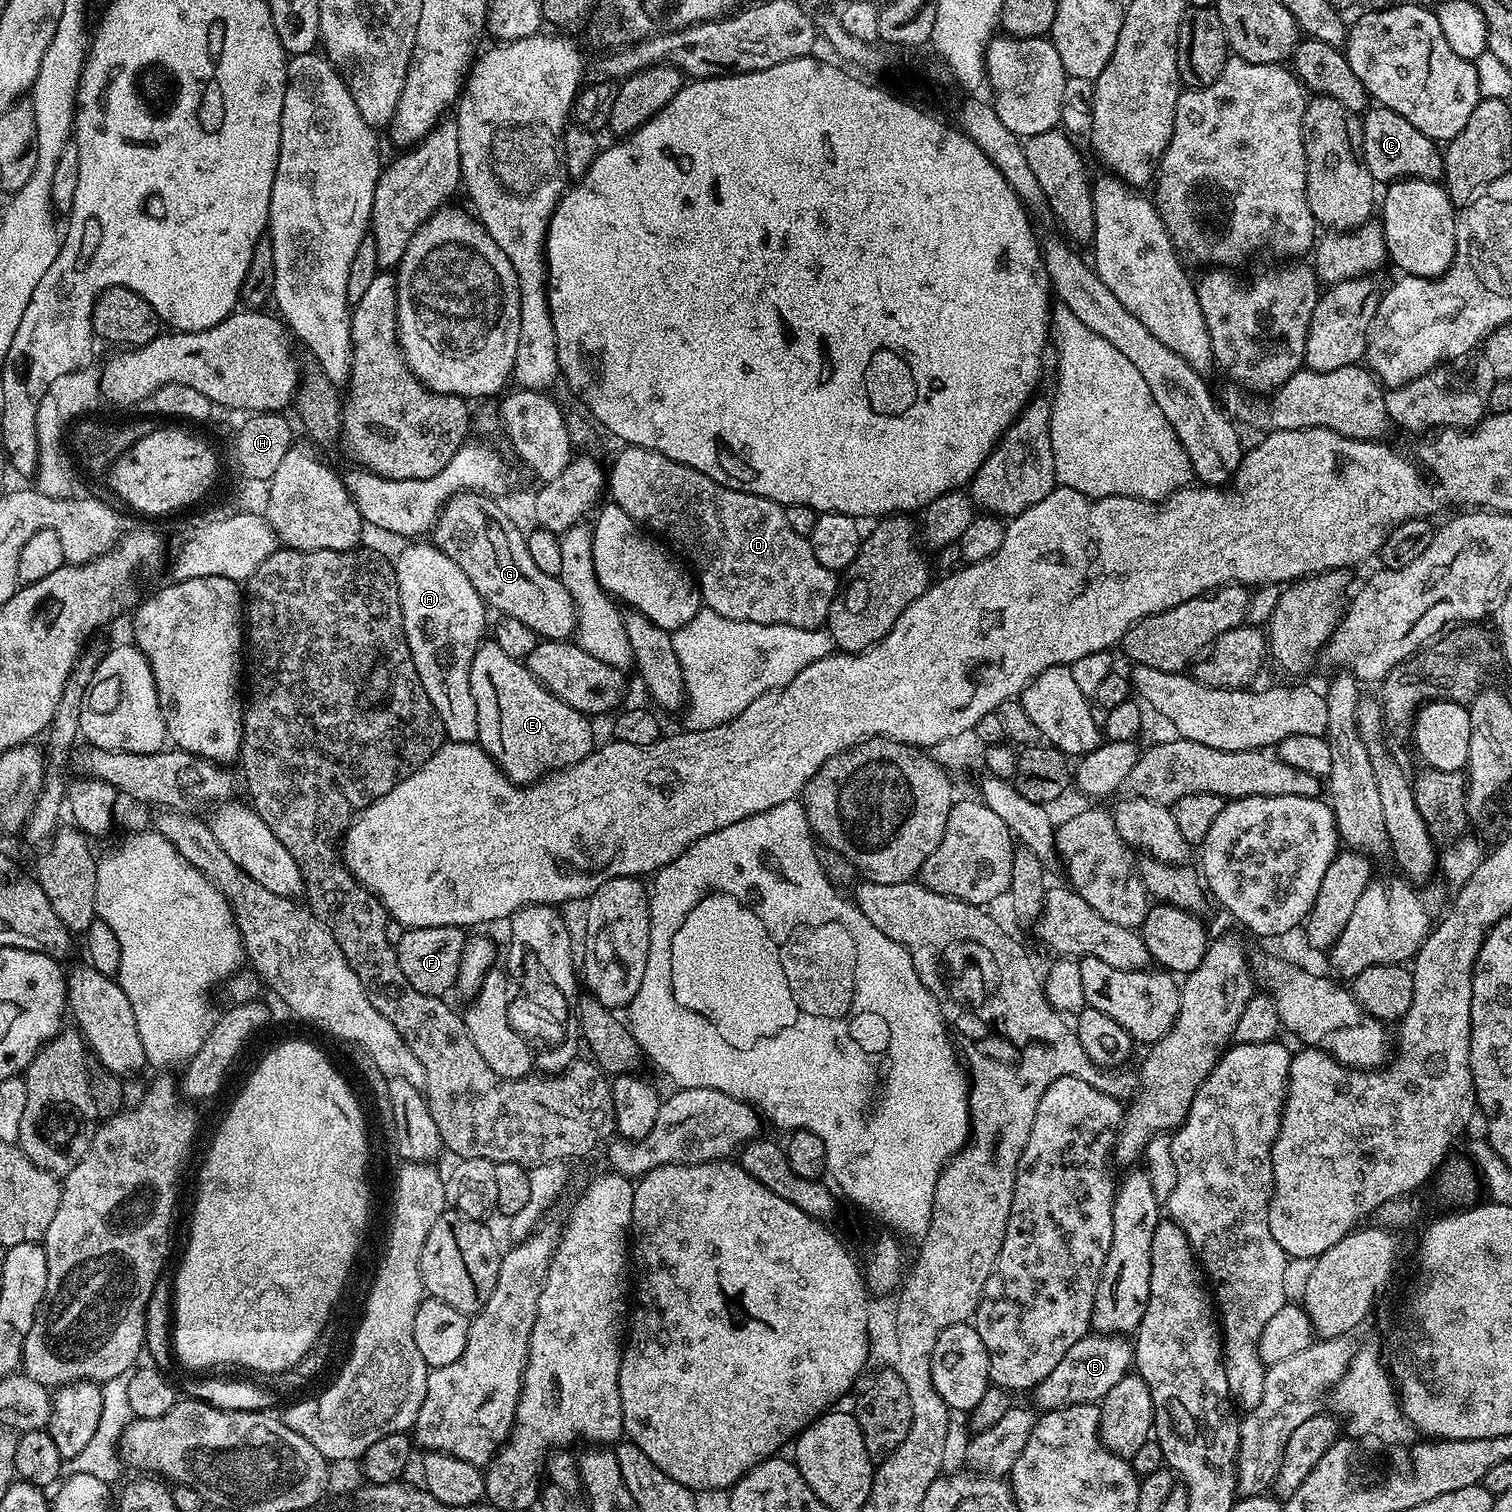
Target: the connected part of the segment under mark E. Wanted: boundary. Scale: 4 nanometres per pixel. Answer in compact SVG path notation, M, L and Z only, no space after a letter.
M488 638L470 662L470 690L478 706L478 743L508 779L527 786L591 754L593 721L566 706L530 674L521 661L510 658Z

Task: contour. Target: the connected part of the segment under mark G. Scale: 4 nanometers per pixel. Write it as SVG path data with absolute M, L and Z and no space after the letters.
M460 492L450 497L441 510L436 524L431 528L431 543L435 544L437 548L441 548L454 562L458 562L458 567L462 570L462 574L466 574L466 578L470 578L470 586L474 586L474 590L478 590L478 594L484 599L485 605L487 605L493 613L499 614L500 616L509 616L510 618L518 618L518 622L530 626L530 630L534 630L540 640L569 639L576 630L576 607L574 606L574 600L570 598L570 590L566 590L566 586L562 586L559 576L542 574L542 570L538 570L537 564L530 559L530 550L528 549L528 541L525 533L523 531L520 533L519 530L516 529L515 522L504 513L504 508L500 504L502 503L499 499L484 495L481 492Z

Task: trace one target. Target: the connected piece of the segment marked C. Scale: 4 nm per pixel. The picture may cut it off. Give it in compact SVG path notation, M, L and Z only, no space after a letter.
M1372 106L1363 113L1362 123L1364 126L1364 161L1373 180L1391 182L1405 178L1434 181L1441 179L1442 152L1437 141L1426 138L1422 130L1414 130L1414 126L1410 126L1410 122L1402 118L1402 114L1394 114L1394 110L1389 108Z

